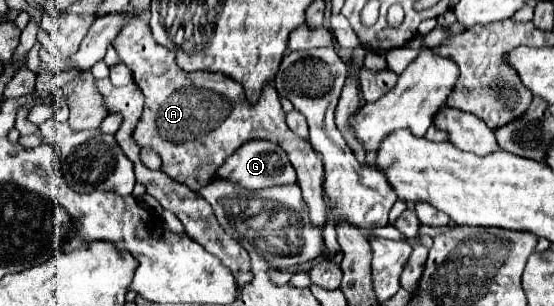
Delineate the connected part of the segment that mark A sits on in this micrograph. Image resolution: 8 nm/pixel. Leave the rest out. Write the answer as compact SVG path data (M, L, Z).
M143 19L127 23L113 47L119 59L131 69L135 83L145 95L145 109L135 129L135 141L139 147L155 147L163 161L163 171L177 183L197 191L205 187L213 171L251 139L267 139L277 143L293 163L297 171L297 183L303 191L303 199L309 205L309 215L315 225L325 225L327 203L323 199L323 163L307 139L297 137L285 125L285 113L279 103L279 95L273 85L265 85L257 105L247 105L243 87L235 81L207 79L207 73L187 73L175 65L175 53L159 45Z

